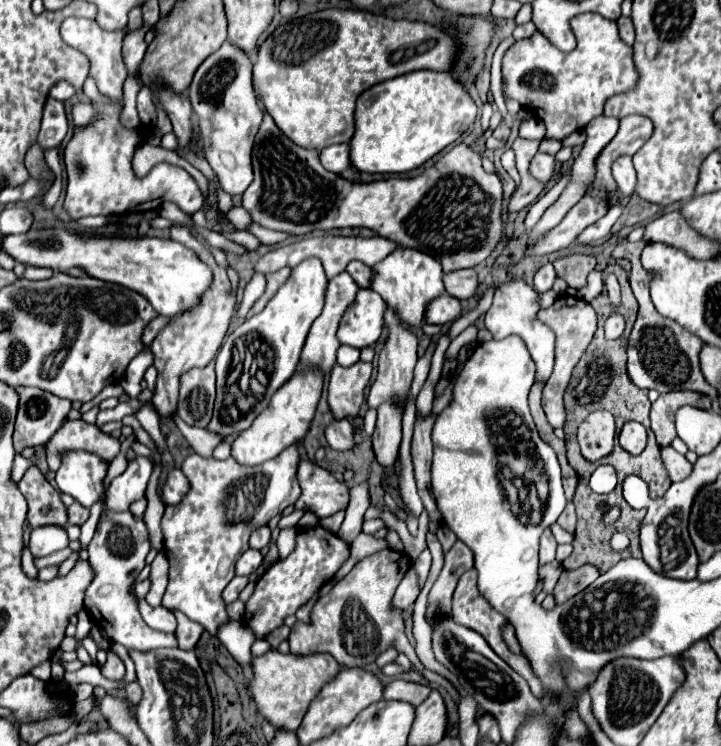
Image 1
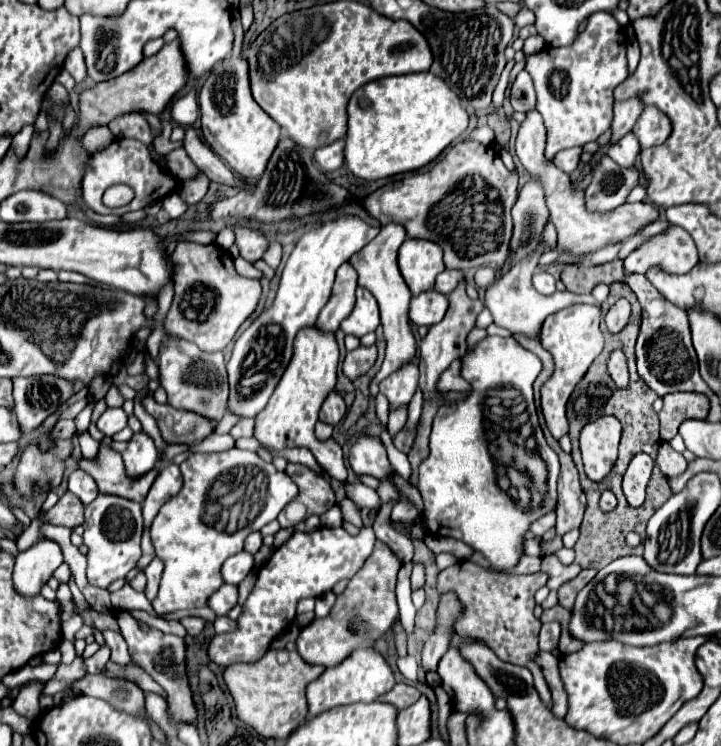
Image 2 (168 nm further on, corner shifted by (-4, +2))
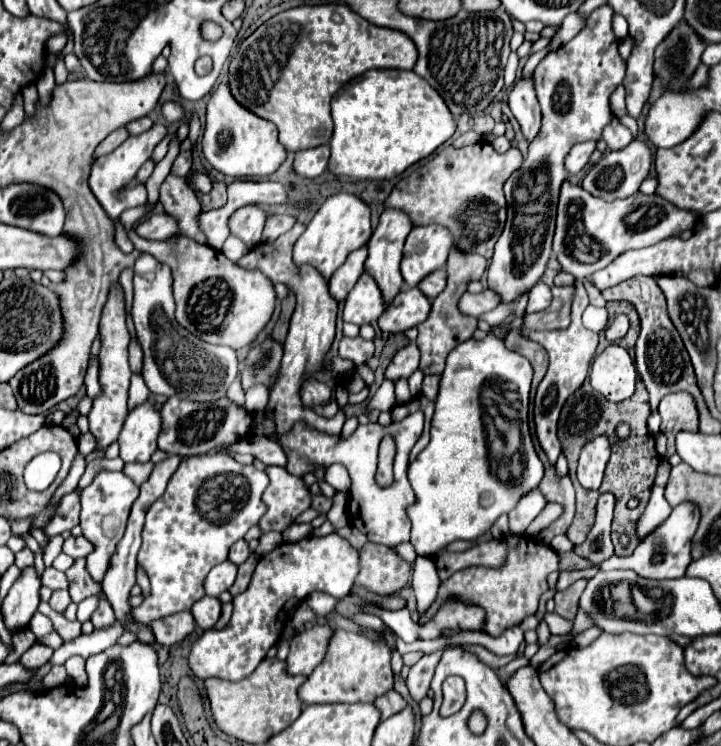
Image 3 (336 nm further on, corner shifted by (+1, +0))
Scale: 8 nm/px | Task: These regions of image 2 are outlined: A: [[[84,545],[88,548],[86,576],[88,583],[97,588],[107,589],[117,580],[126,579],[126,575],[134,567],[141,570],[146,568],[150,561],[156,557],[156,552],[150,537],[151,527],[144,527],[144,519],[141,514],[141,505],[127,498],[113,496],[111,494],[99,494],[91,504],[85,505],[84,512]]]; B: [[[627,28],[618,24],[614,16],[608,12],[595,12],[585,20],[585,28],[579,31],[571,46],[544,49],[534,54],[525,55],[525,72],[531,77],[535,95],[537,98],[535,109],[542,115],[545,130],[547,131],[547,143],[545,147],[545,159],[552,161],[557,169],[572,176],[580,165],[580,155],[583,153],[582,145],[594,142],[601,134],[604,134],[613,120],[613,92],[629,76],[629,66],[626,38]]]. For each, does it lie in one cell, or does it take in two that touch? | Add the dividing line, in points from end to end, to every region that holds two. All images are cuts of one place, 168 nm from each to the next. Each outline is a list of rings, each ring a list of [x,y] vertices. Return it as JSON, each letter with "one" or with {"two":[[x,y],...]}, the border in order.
{"A":{"two":[[145,528],[140,538],[141,553],[137,565]]},"B":{"two":[[581,147],[573,146],[560,149],[552,160]]}}

